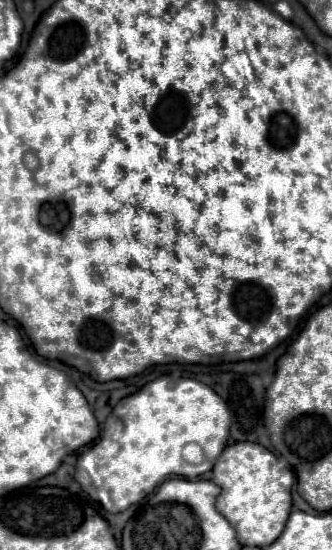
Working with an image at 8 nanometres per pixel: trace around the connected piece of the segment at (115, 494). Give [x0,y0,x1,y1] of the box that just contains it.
[75,375,232,512]

